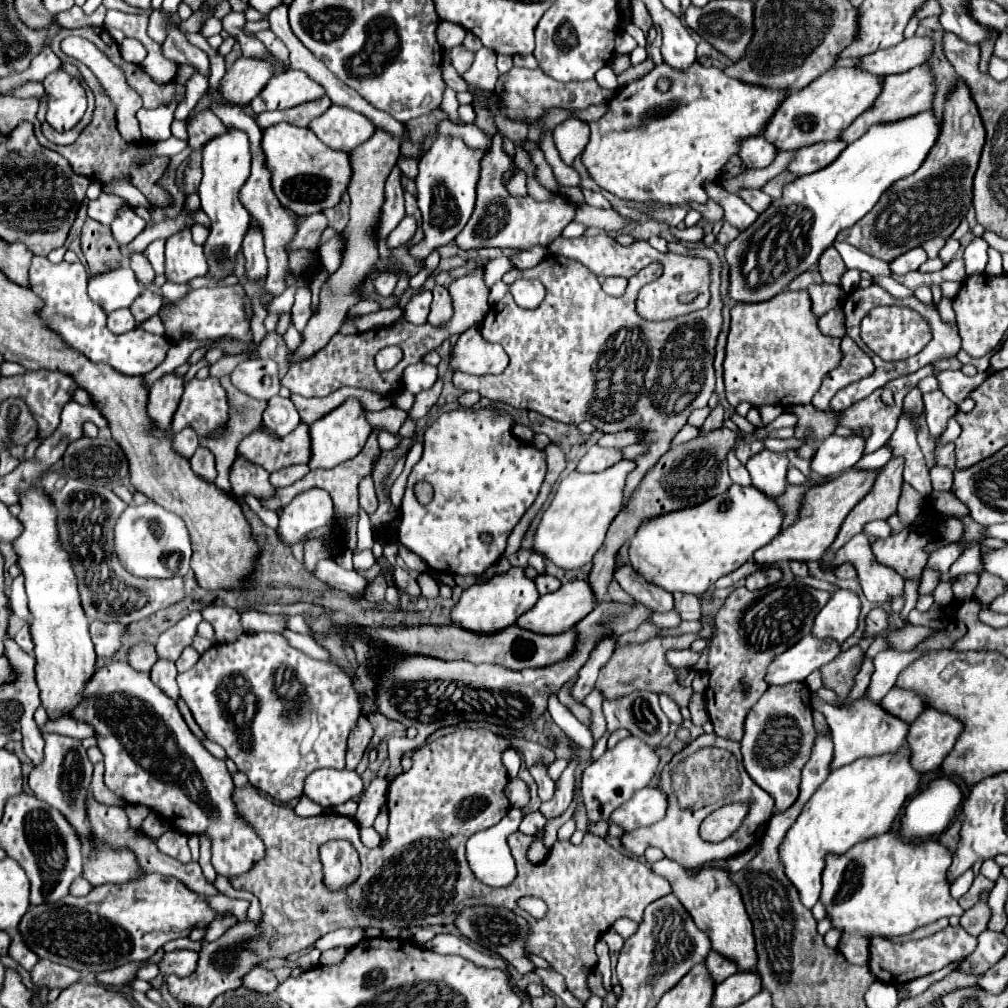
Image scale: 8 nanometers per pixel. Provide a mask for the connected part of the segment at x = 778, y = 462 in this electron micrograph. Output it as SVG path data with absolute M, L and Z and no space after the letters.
M760 451L752 455L746 463L746 469L750 471L752 485L758 487L762 493L780 497L786 489L786 471L788 471L788 457L784 453L774 451Z

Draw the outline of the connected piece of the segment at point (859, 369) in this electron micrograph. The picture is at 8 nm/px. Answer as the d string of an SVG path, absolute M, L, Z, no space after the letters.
M842 337L842 353L844 353L844 359L842 359L840 367L836 367L832 373L826 375L826 379L822 381L822 387L818 389L818 393L812 399L812 405L816 409L828 409L832 395L840 387L844 387L852 381L858 381L862 377L868 377L874 371L872 359L850 337Z

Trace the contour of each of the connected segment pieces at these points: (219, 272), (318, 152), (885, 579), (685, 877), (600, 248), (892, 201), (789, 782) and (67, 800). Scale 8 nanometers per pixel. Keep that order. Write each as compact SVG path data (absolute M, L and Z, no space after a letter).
M228 129L226 135L220 135L210 143L206 143L206 147L202 149L202 169L204 177L198 195L202 201L202 211L210 217L210 235L204 243L208 261L206 277L222 281L234 271L236 255L242 249L242 239L248 233L248 223L250 223L250 215L238 199L240 187L246 183L250 175L250 145L246 133Z
M278 123L264 131L262 149L272 173L272 187L280 203L298 215L322 213L336 207L350 185L350 153L326 147L310 129Z
M864 533L850 539L848 545L844 545L836 553L834 561L838 565L840 565L840 561L854 563L862 591L868 601L890 603L890 609L894 613L902 611L902 607L904 607L904 579L894 569L876 563L872 549L870 549L870 541Z
M660 859L654 863L654 873L662 875L670 881L672 893L680 899L680 903L688 909L694 923L710 937L712 949L720 955L732 959L740 971L756 971L756 951L754 951L754 935L752 921L746 913L742 895L734 881L730 879L728 870L714 866L701 866L694 875L672 859Z
M596 235L596 237L580 237L574 245L574 239L566 239L566 237L558 237L554 243L548 245L548 251L550 253L558 253L558 255L564 255L564 257L570 257L570 259L576 259L580 261L582 265L586 265L590 271L596 271L594 275L598 277L612 277L612 275L618 275L618 277L626 277L630 279L632 275L636 275L640 269L644 269L646 265L654 263L654 261L660 261L666 267L670 257L676 259L676 255L668 255L668 253L660 253L656 251L654 247L648 245L648 241L634 241L632 245L620 245L616 243L612 237L608 235Z
M958 79L956 87L944 101L940 139L922 167L884 191L882 199L864 219L838 233L838 241L846 241L882 261L892 261L932 237L948 239L972 207L972 181L984 147L984 135L984 123L970 89L962 79Z
M806 683L770 685L744 723L742 755L748 775L776 801L778 811L786 811L798 799L798 783L810 747L814 747L814 725L810 707L810 689Z
M44 733L44 741L44 761L30 773L30 787L38 799L56 807L74 825L74 829L86 837L90 835L90 823L86 819L86 793L92 779L92 763L86 757L86 749L82 747L80 739L58 733Z

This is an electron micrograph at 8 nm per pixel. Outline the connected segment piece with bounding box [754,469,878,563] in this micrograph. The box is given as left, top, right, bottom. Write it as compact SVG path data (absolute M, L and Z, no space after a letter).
M850 469L842 475L838 475L836 479L832 479L830 483L824 483L824 485L810 489L806 493L806 503L804 503L804 509L802 509L798 523L790 529L782 529L782 533L774 541L770 541L762 549L758 549L754 553L754 561L758 561L758 563L782 563L782 561L792 561L792 559L796 559L796 561L822 559L824 553L828 551L828 547L832 545L832 541L836 539L850 509L854 509L858 505L858 501L870 493L876 475L878 475L878 471Z

